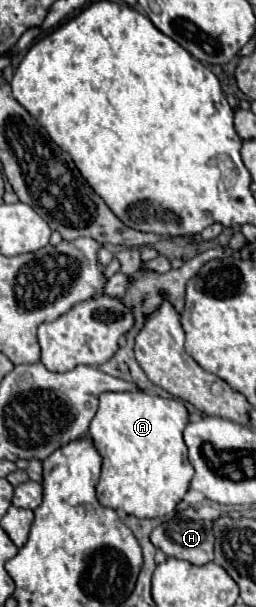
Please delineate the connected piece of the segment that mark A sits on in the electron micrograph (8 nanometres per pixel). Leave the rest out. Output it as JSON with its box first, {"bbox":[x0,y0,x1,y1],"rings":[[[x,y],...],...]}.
{"bbox":[88,389,192,517],"rings":[[[140,389],[124,393],[102,393],[98,397],[98,411],[90,421],[88,437],[102,457],[102,479],[98,481],[98,501],[110,509],[124,509],[134,517],[162,517],[184,499],[192,481],[192,465],[188,463],[186,445],[182,439],[188,425],[188,411],[182,401],[166,399],[160,395],[148,395]]]}

